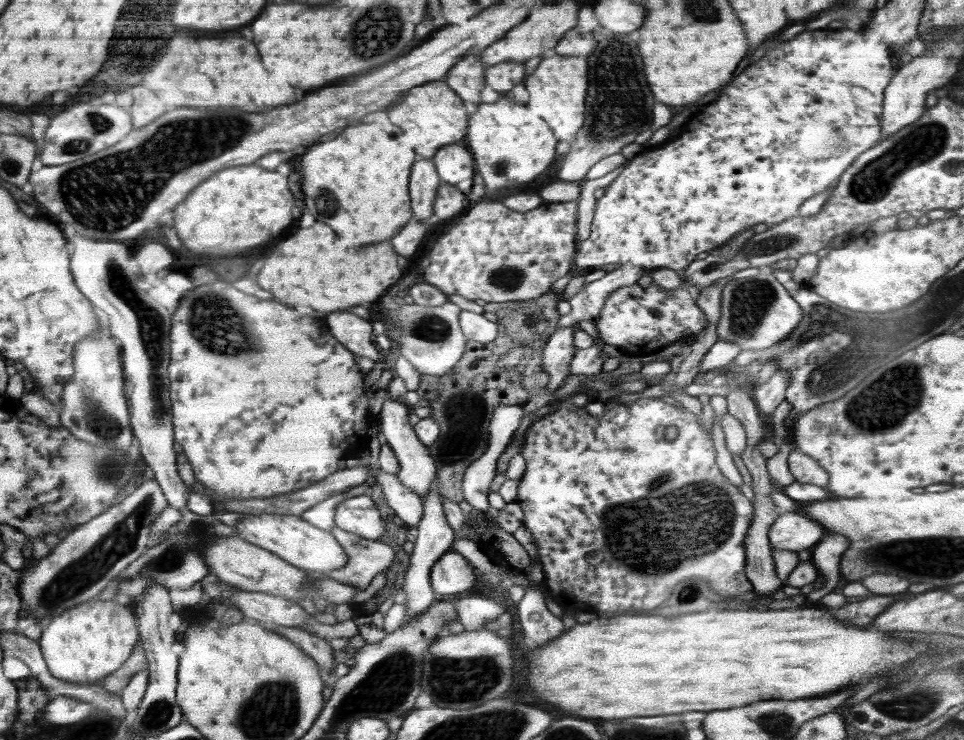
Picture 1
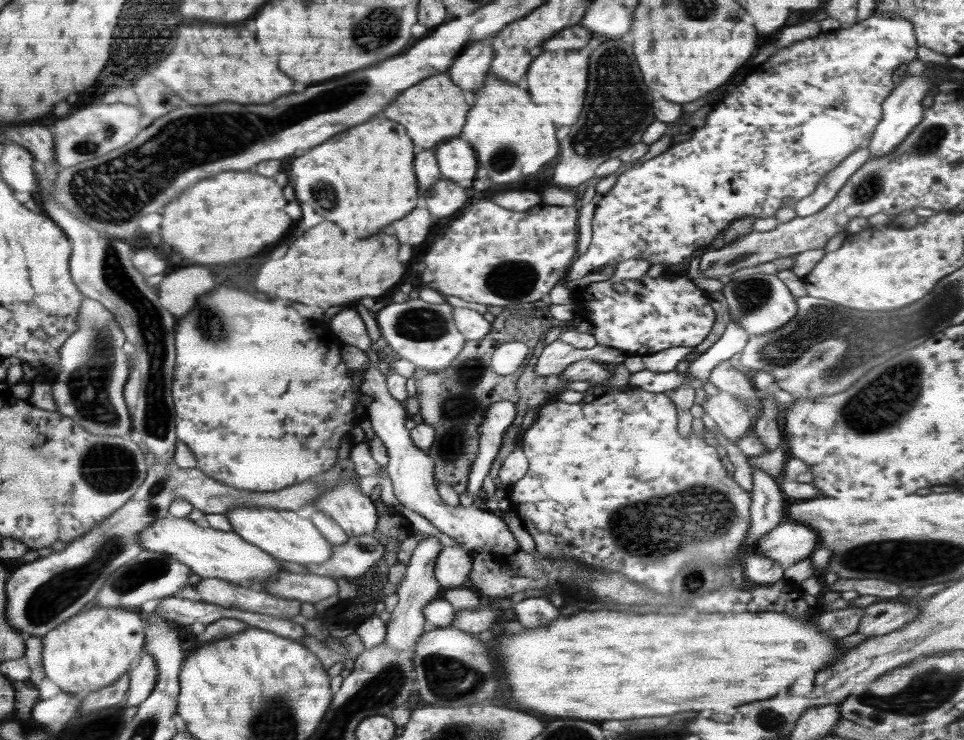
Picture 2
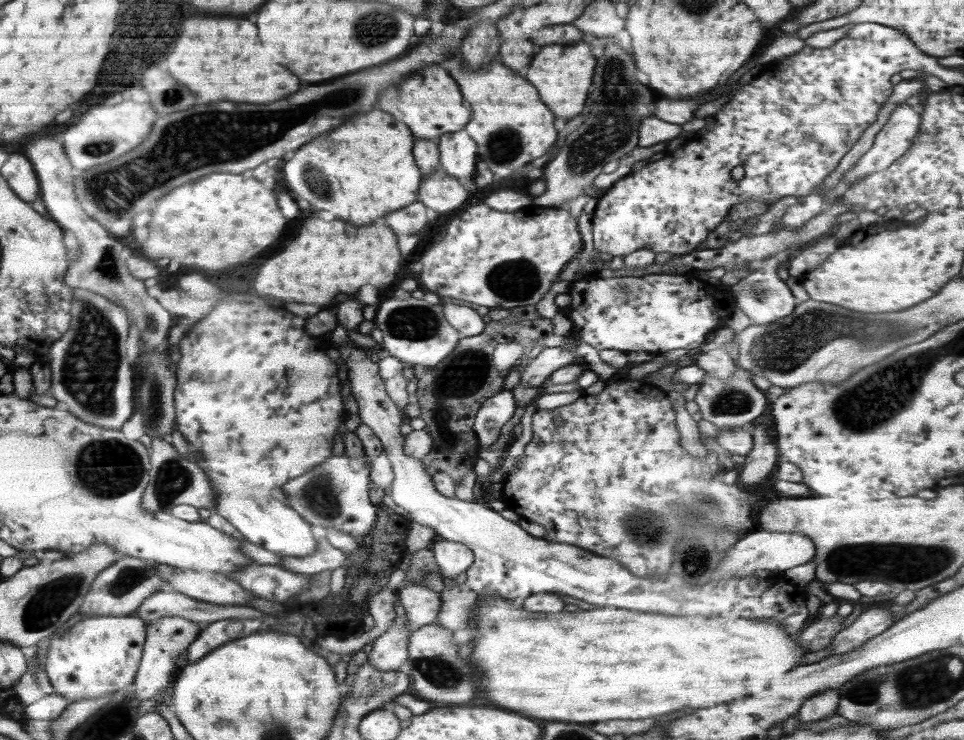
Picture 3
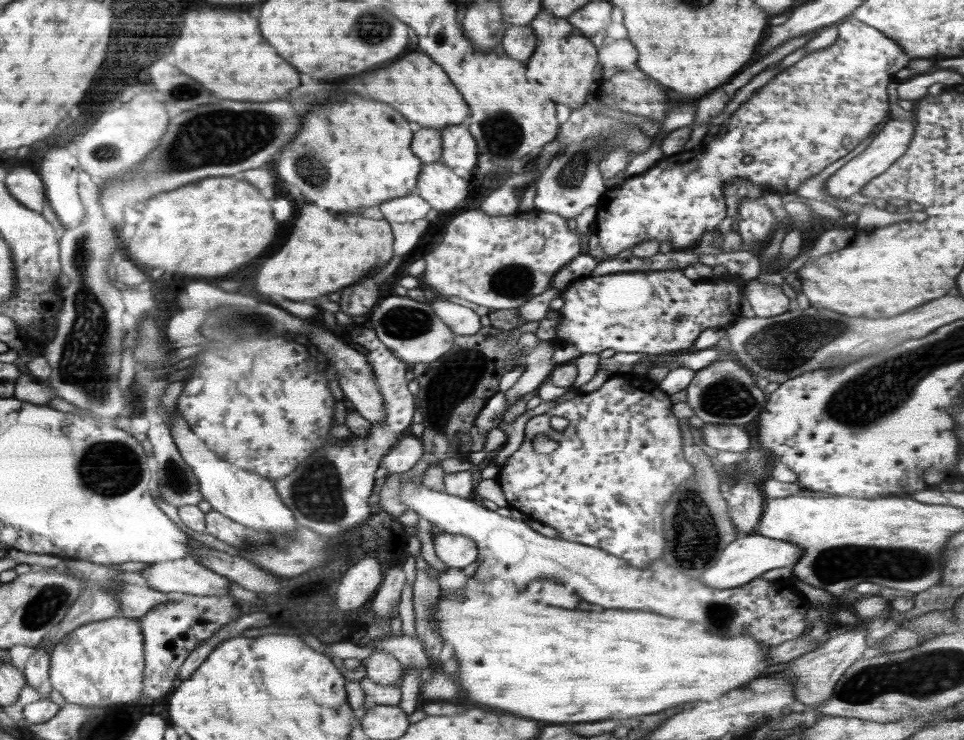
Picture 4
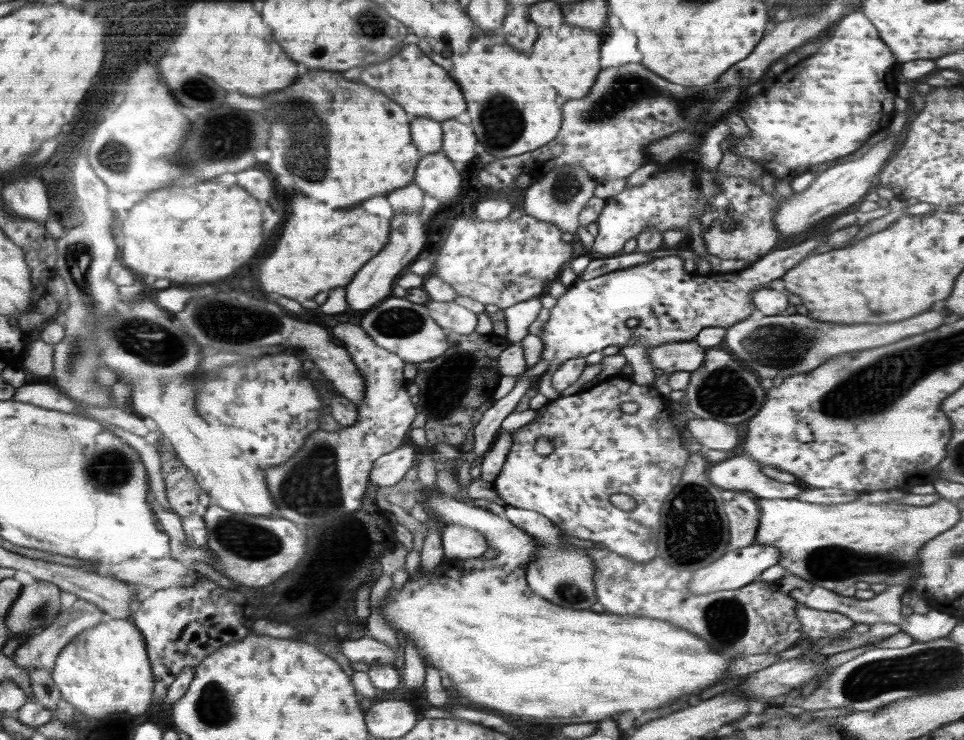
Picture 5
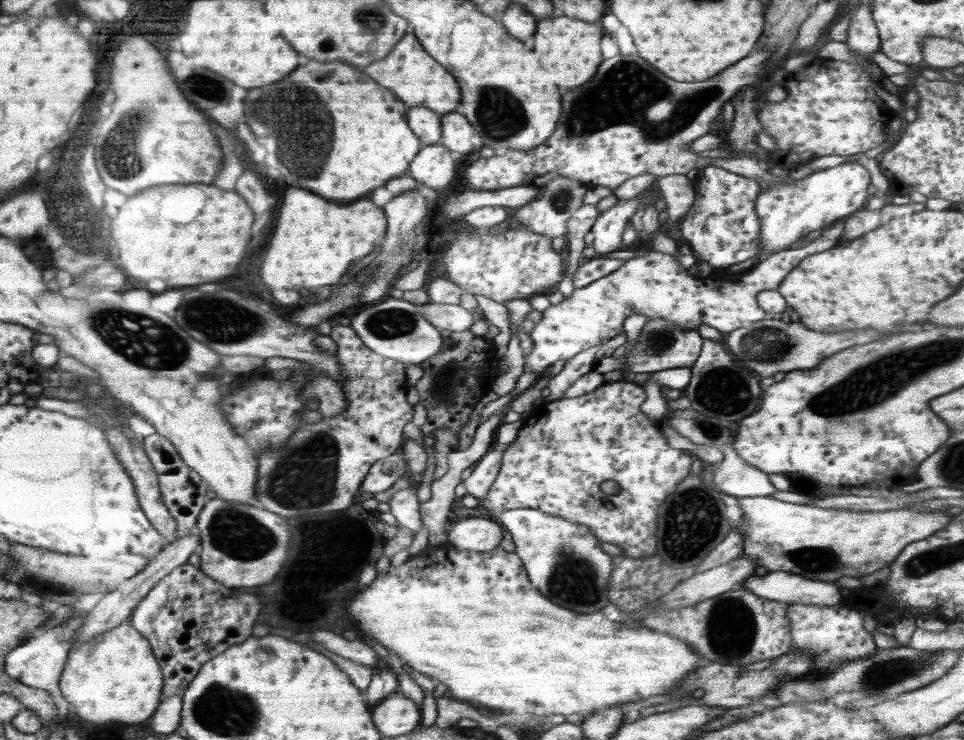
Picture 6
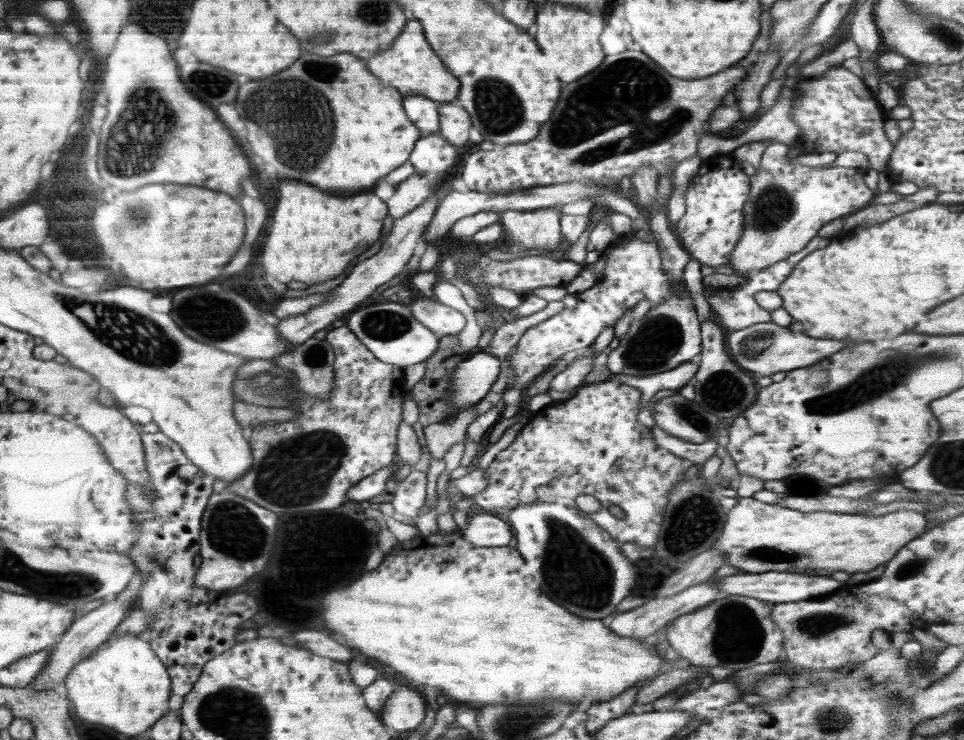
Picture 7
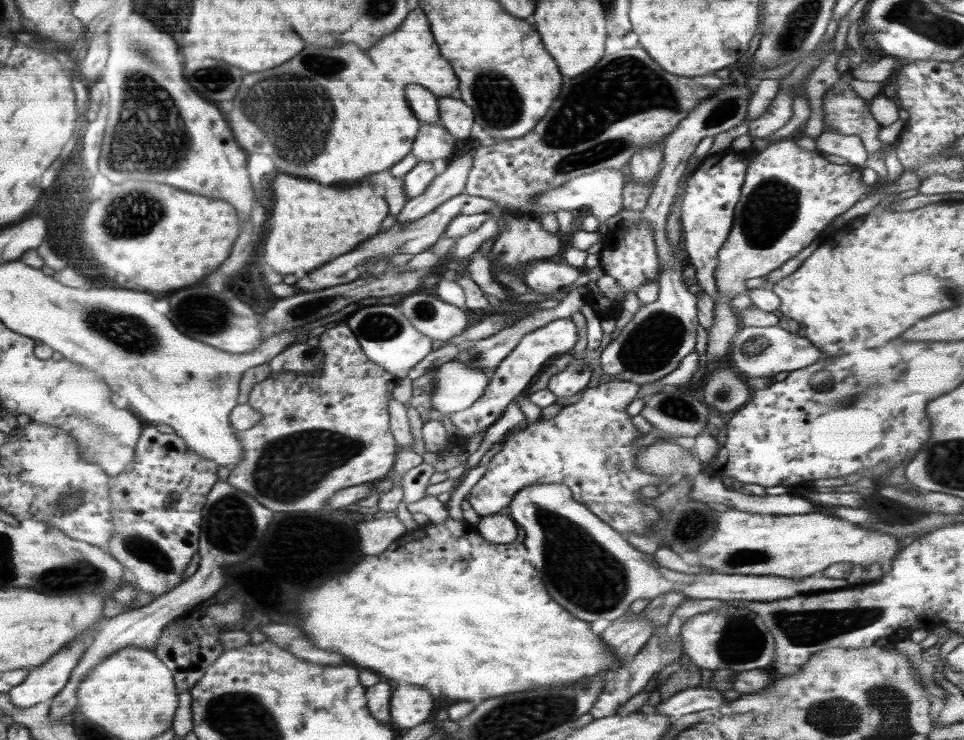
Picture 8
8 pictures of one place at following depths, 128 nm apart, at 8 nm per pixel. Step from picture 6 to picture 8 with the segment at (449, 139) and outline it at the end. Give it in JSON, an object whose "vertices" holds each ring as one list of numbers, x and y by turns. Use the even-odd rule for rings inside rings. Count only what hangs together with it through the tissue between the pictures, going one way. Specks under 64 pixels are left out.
{"vertices":[[457,95,439,97,439,120,442,128,446,128,455,140,471,137,472,123,475,122,473,112]]}

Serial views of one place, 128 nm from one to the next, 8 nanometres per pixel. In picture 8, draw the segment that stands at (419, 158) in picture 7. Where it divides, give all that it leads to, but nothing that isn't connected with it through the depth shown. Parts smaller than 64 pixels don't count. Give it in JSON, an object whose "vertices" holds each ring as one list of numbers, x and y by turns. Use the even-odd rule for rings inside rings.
{"vertices":[[439,122,422,124,416,138,414,138,412,153,420,162,433,162,444,158,447,162,453,157,455,138,442,128]]}

